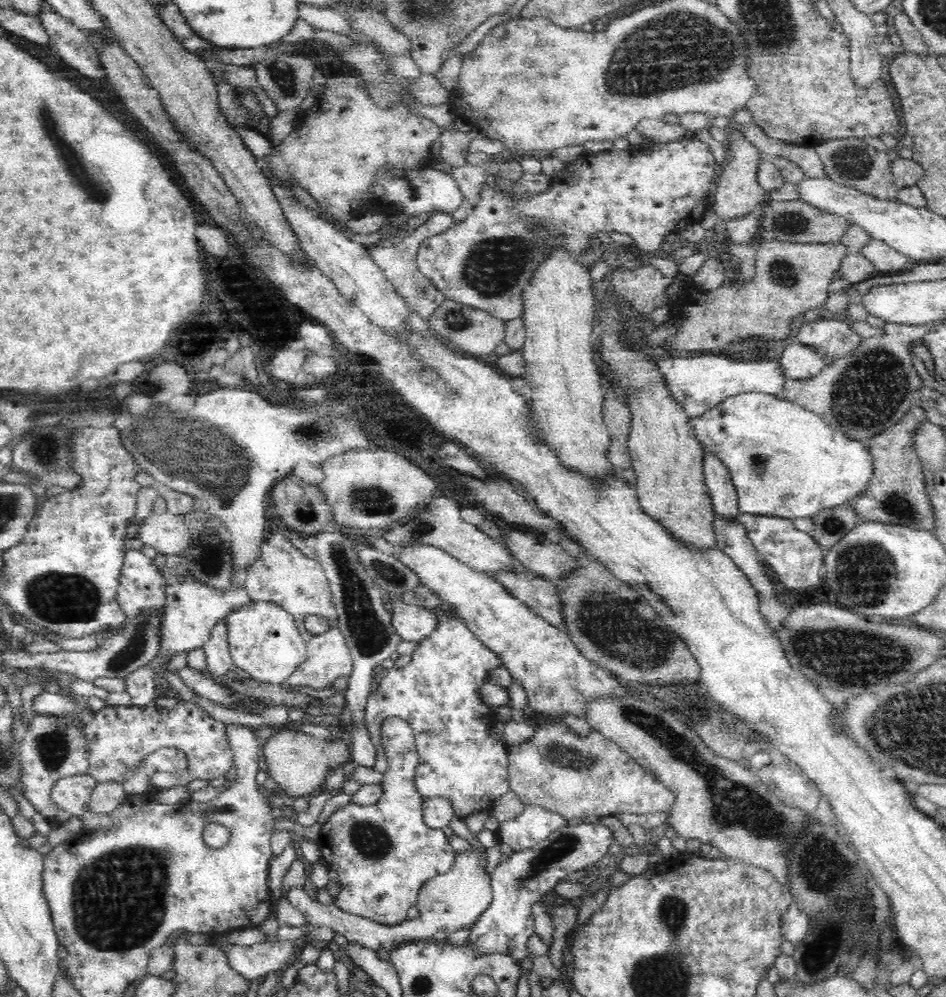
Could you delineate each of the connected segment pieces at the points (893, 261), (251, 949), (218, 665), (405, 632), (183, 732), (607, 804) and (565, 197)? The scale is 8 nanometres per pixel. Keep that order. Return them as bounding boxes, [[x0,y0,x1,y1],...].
[[860,238,914,273],[213,935,296,979],[202,609,237,678],[393,603,439,643],[82,696,234,791],[507,721,673,820],[416,135,716,322]]

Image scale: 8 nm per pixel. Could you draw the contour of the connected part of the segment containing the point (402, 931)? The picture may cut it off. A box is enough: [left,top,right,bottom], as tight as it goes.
[283,843,493,951]

